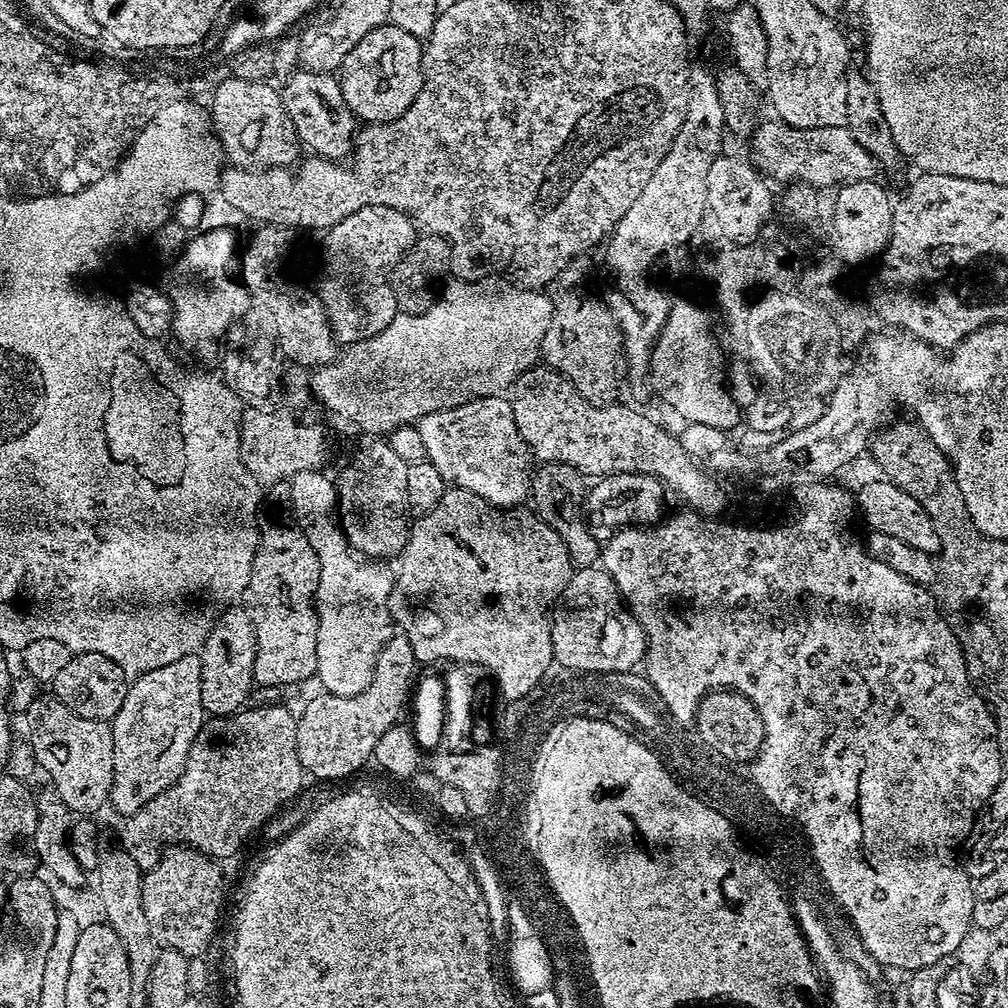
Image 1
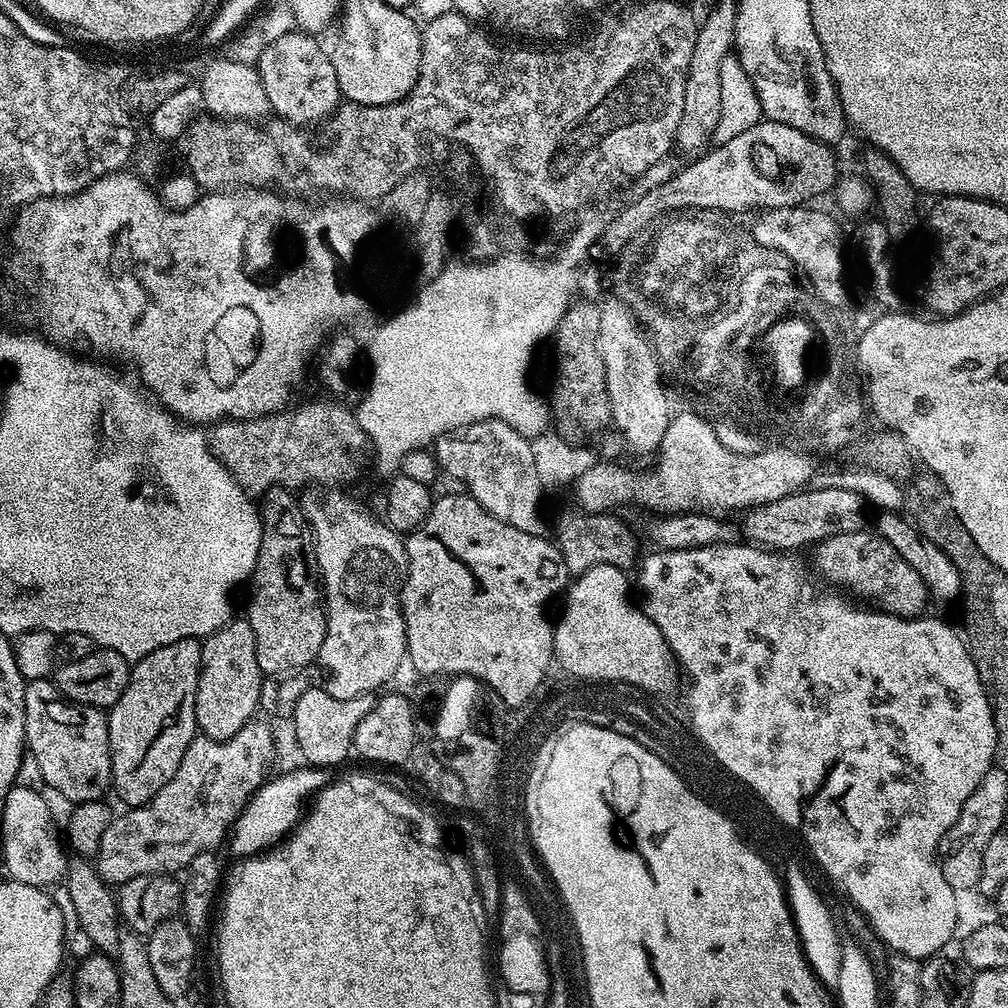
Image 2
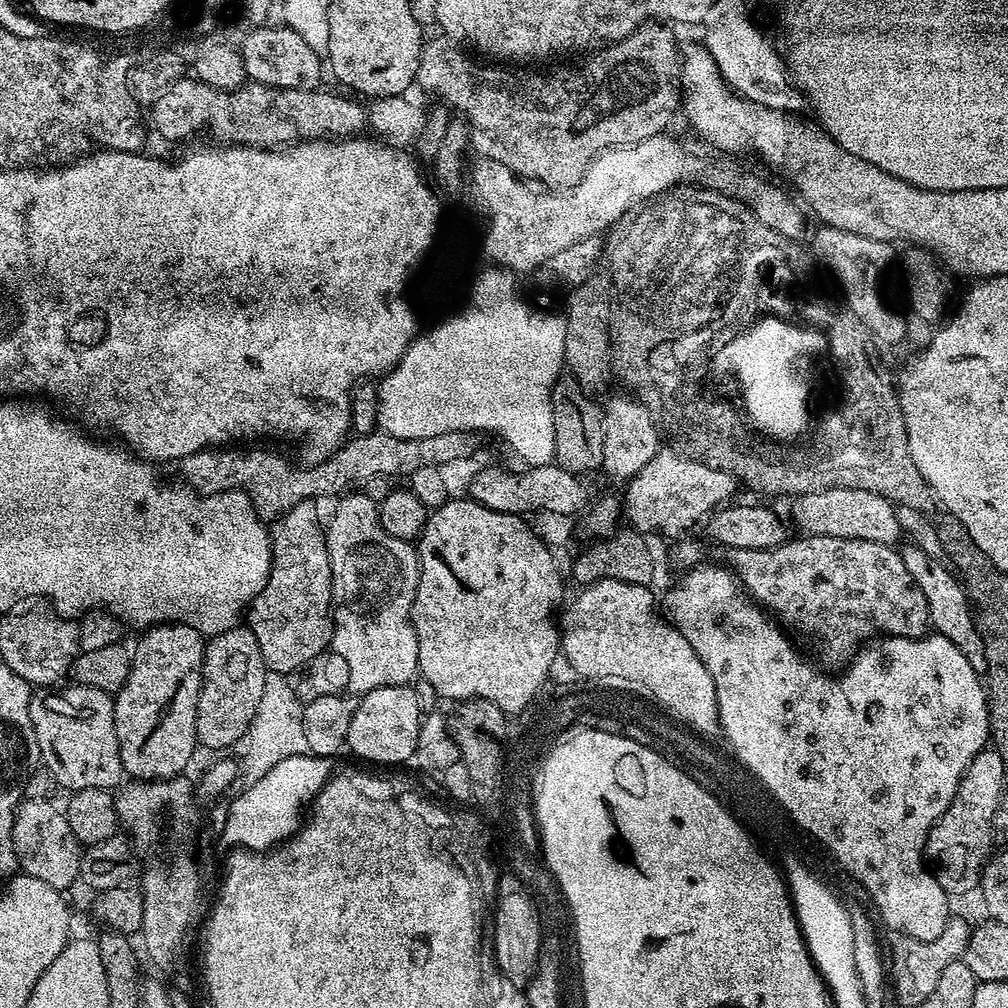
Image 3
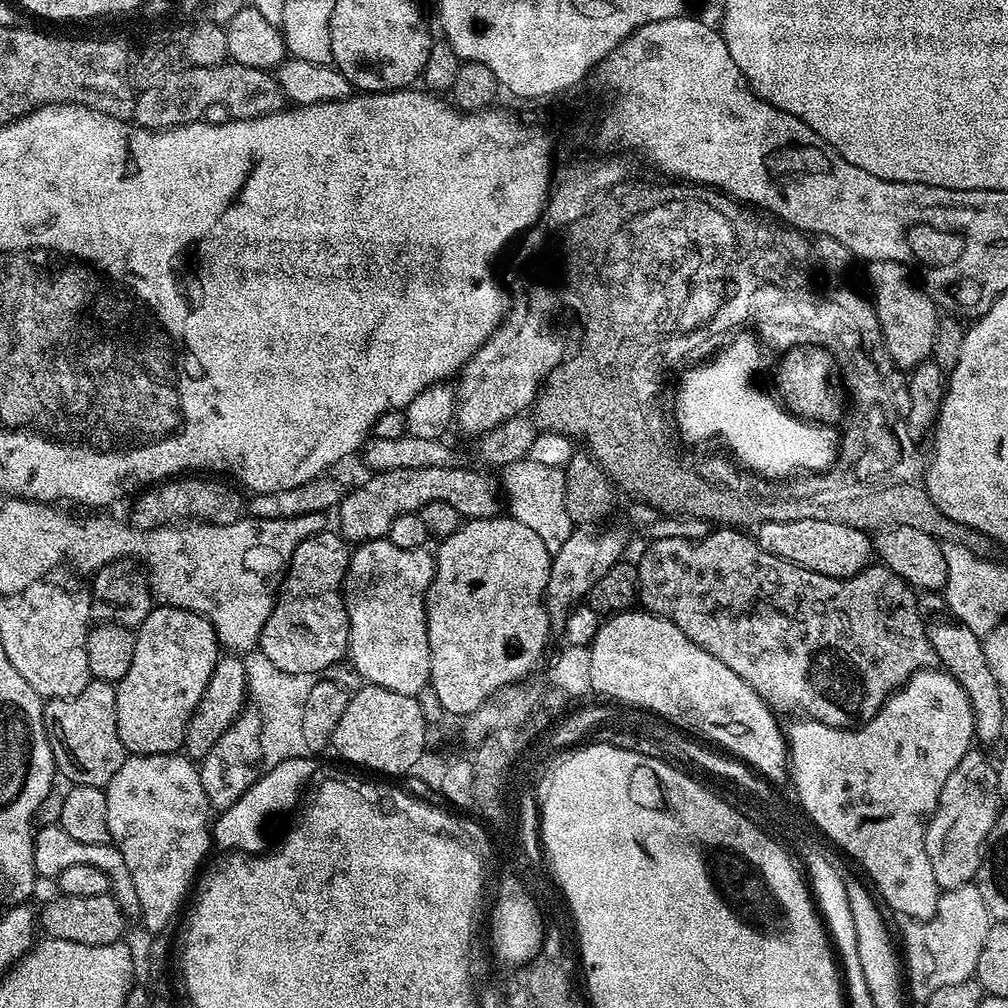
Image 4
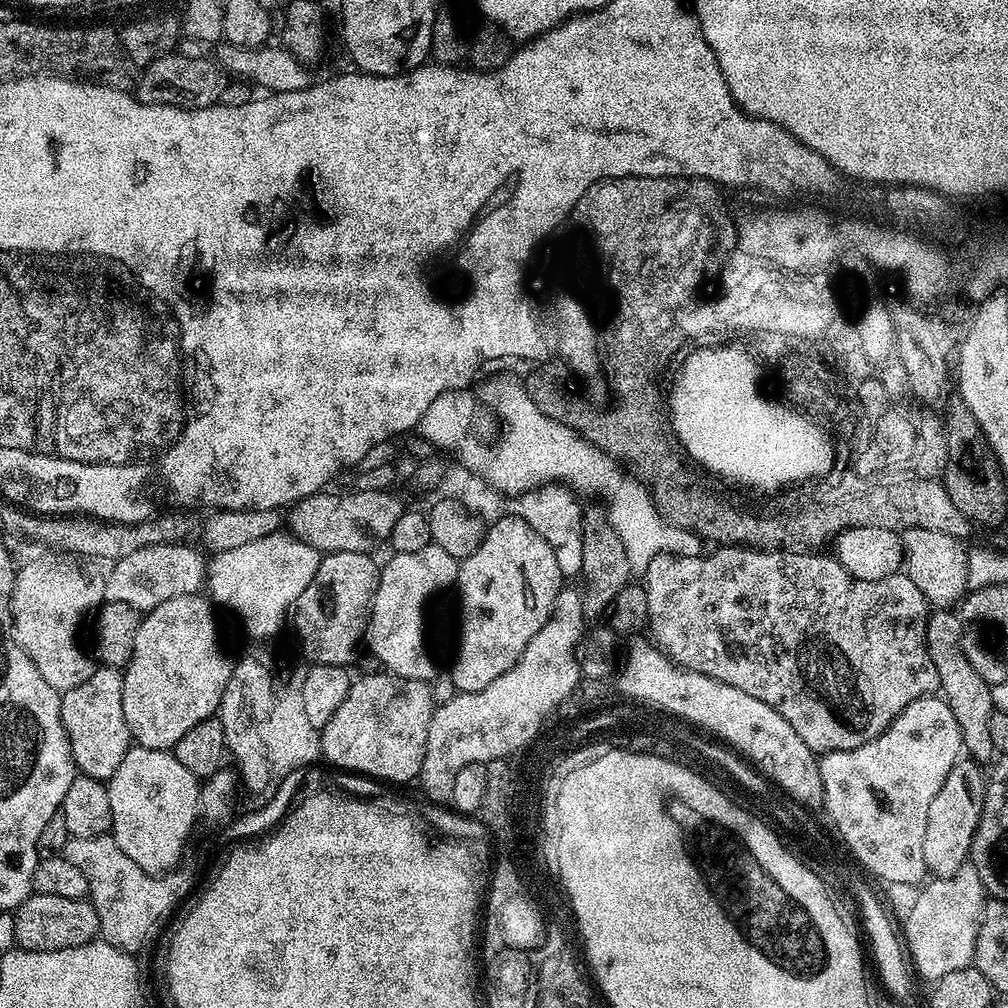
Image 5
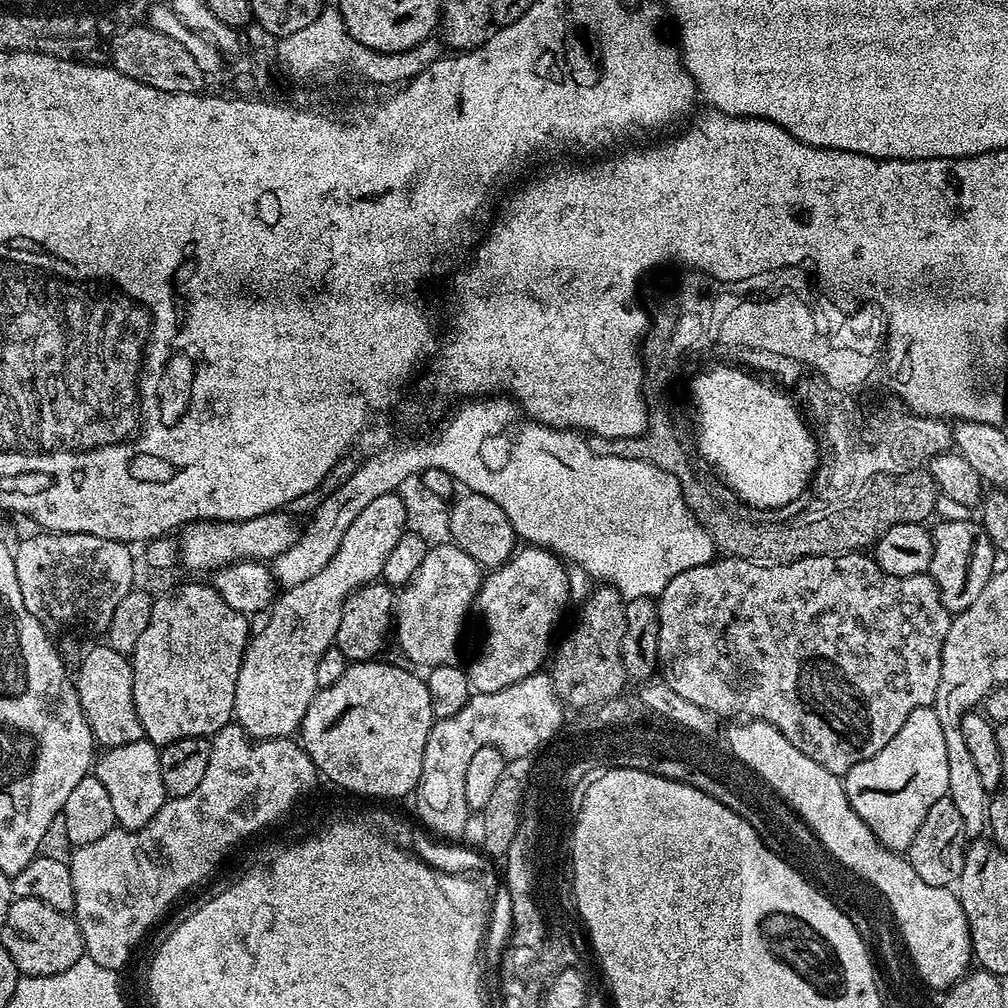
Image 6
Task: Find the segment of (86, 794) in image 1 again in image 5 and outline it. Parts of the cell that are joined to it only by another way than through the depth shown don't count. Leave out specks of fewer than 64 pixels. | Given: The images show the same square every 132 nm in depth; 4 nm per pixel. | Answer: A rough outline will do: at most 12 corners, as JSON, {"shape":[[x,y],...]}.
{"shape":[[121,669],[60,698],[76,771],[107,782],[134,741]]}

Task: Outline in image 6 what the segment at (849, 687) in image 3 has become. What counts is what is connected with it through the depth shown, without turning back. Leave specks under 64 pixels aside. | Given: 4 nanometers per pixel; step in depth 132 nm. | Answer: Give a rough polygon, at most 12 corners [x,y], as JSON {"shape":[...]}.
{"shape":[[935,707],[914,710],[842,779],[858,818],[903,853],[948,795]]}

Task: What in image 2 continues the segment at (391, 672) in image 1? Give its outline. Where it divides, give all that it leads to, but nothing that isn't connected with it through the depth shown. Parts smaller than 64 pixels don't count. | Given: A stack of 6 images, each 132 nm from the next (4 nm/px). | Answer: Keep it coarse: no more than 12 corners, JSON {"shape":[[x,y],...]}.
{"shape":[[311,686],[290,715],[299,755],[340,764],[371,695],[334,698]]}

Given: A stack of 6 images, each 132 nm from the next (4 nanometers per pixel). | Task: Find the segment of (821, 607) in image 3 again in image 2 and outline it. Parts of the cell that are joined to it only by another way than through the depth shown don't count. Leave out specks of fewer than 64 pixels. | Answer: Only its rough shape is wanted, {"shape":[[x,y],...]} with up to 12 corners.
{"shape":[[875,531],[820,541],[816,568],[895,616],[930,605],[922,574]]}

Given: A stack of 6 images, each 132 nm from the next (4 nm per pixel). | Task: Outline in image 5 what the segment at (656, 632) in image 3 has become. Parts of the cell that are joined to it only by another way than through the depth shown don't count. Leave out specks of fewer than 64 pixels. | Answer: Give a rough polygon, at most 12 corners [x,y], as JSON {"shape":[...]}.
{"shape":[[644,638],[624,691],[715,728],[790,795],[820,796],[817,753],[778,710],[676,667]]}

